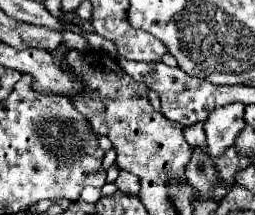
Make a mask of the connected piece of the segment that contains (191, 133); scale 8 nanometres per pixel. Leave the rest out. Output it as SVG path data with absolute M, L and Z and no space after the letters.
M194 124L192 128L184 128L184 136L186 136L186 142L194 148L194 146L200 146L204 152L206 152L206 136L204 136L204 128L202 124Z

